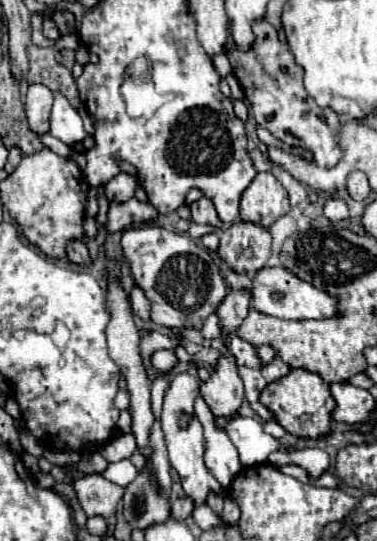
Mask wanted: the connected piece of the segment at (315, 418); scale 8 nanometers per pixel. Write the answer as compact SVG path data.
M292 369L286 377L270 383L262 391L262 403L276 415L276 421L296 437L304 439L320 439L330 433L332 411L336 409L336 401L330 395L330 385L318 375L306 369Z

